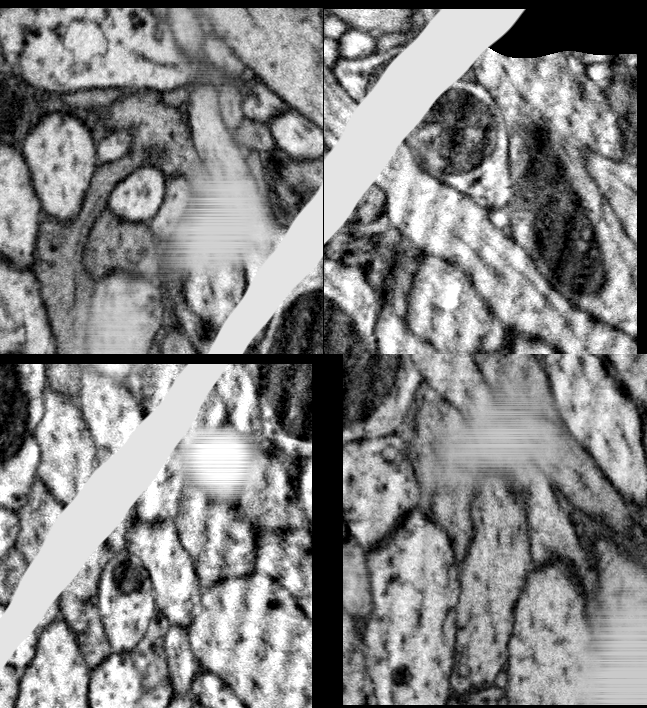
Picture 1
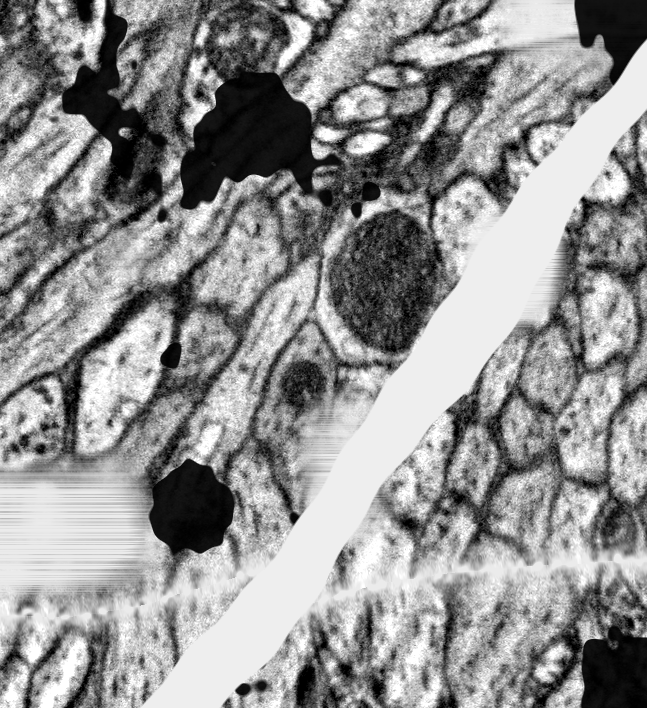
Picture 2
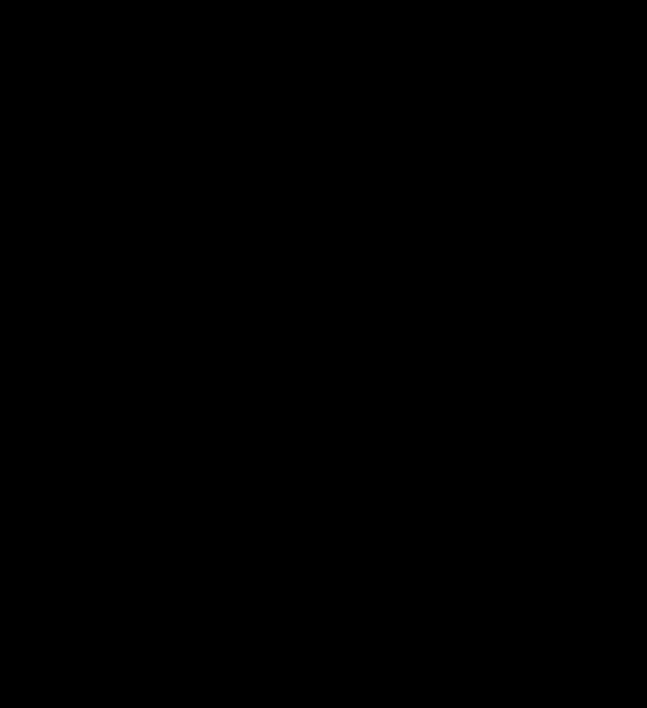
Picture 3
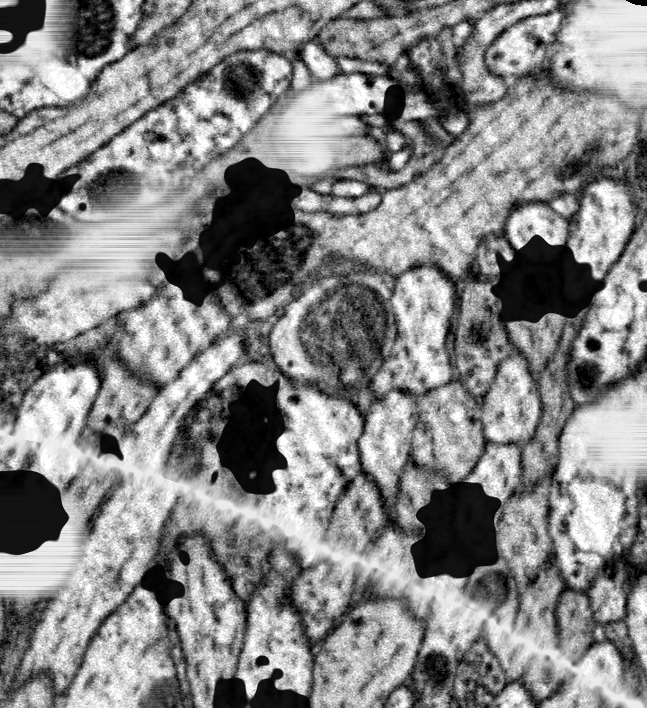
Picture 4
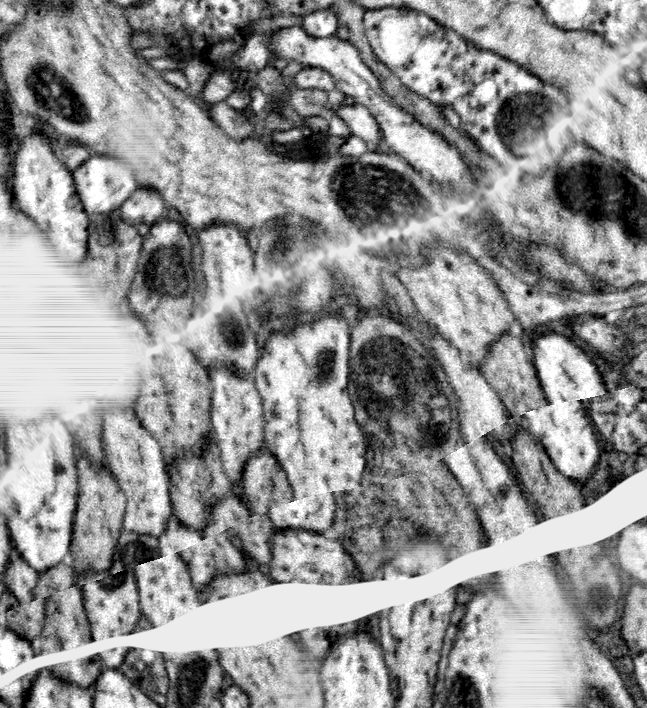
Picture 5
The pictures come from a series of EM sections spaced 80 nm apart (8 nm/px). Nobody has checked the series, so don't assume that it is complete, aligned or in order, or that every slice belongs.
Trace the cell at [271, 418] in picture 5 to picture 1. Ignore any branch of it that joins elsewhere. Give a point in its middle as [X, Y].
[371, 492]

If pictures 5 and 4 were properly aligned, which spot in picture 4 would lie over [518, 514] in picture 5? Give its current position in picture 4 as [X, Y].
[99, 551]

